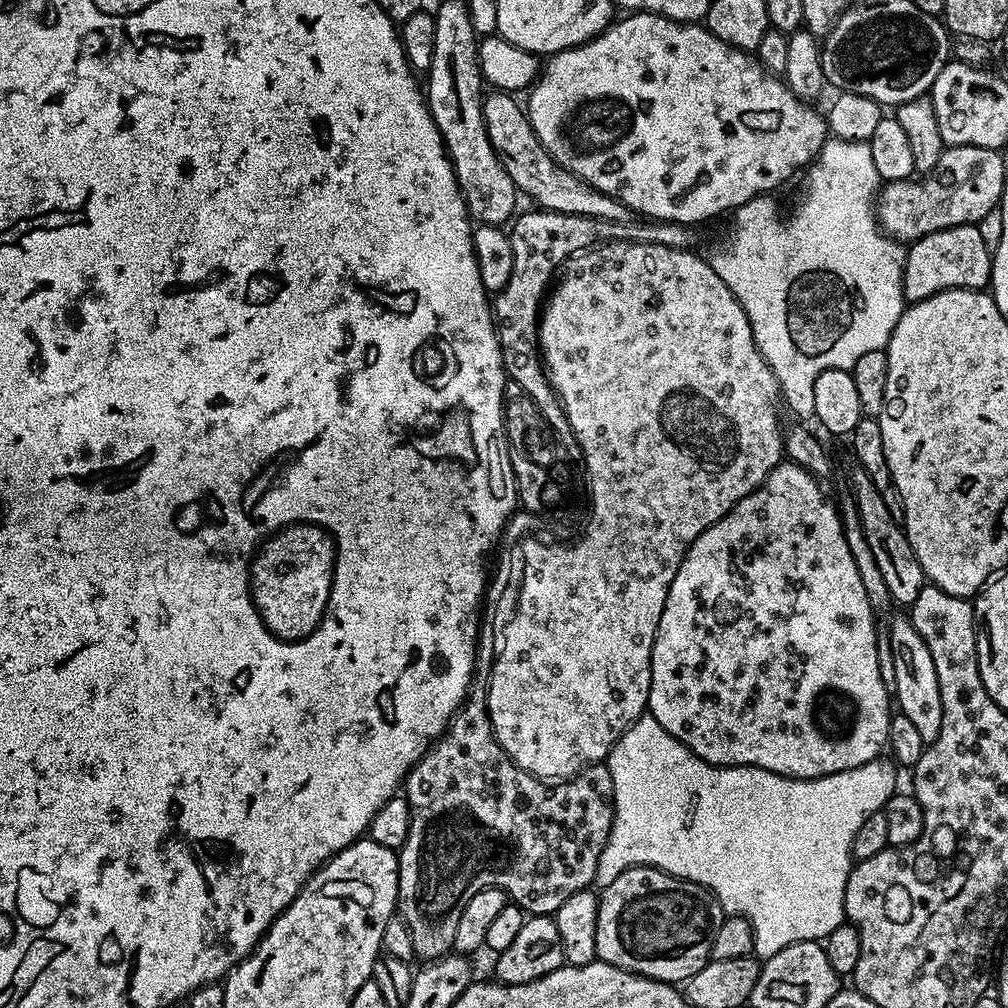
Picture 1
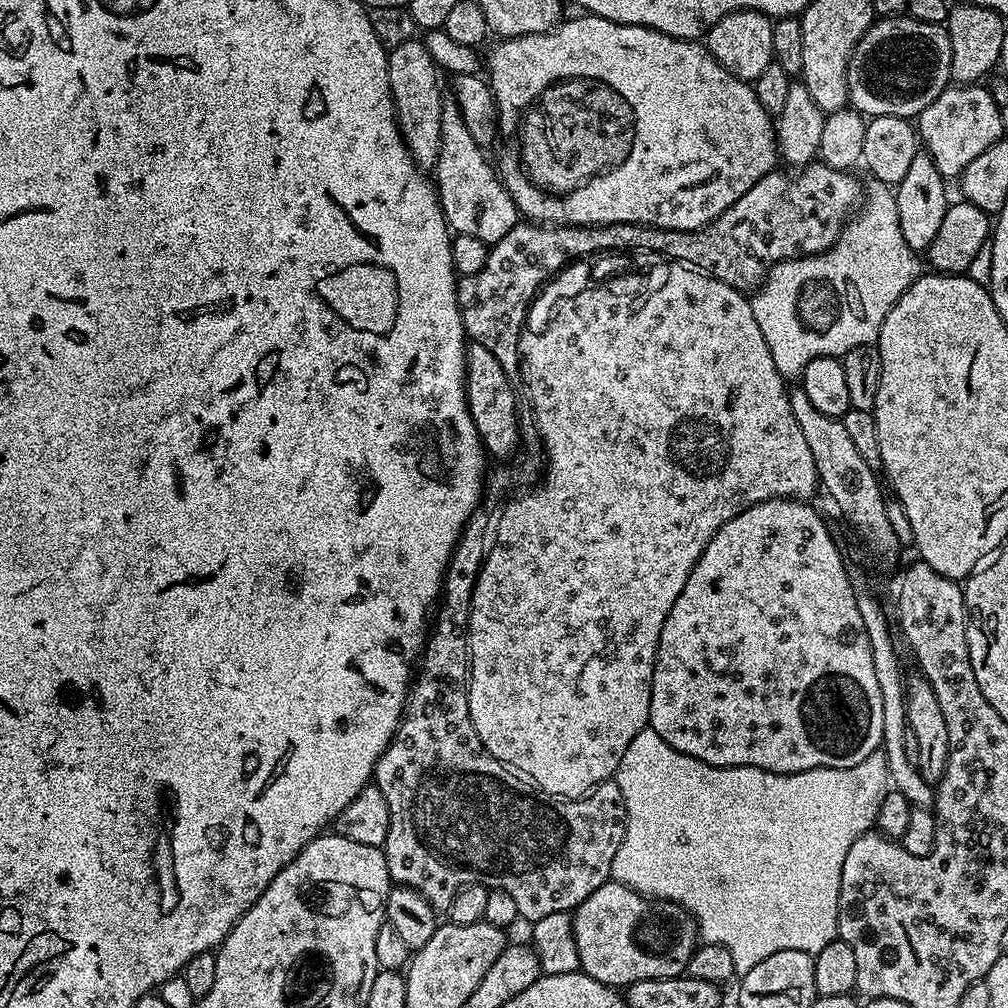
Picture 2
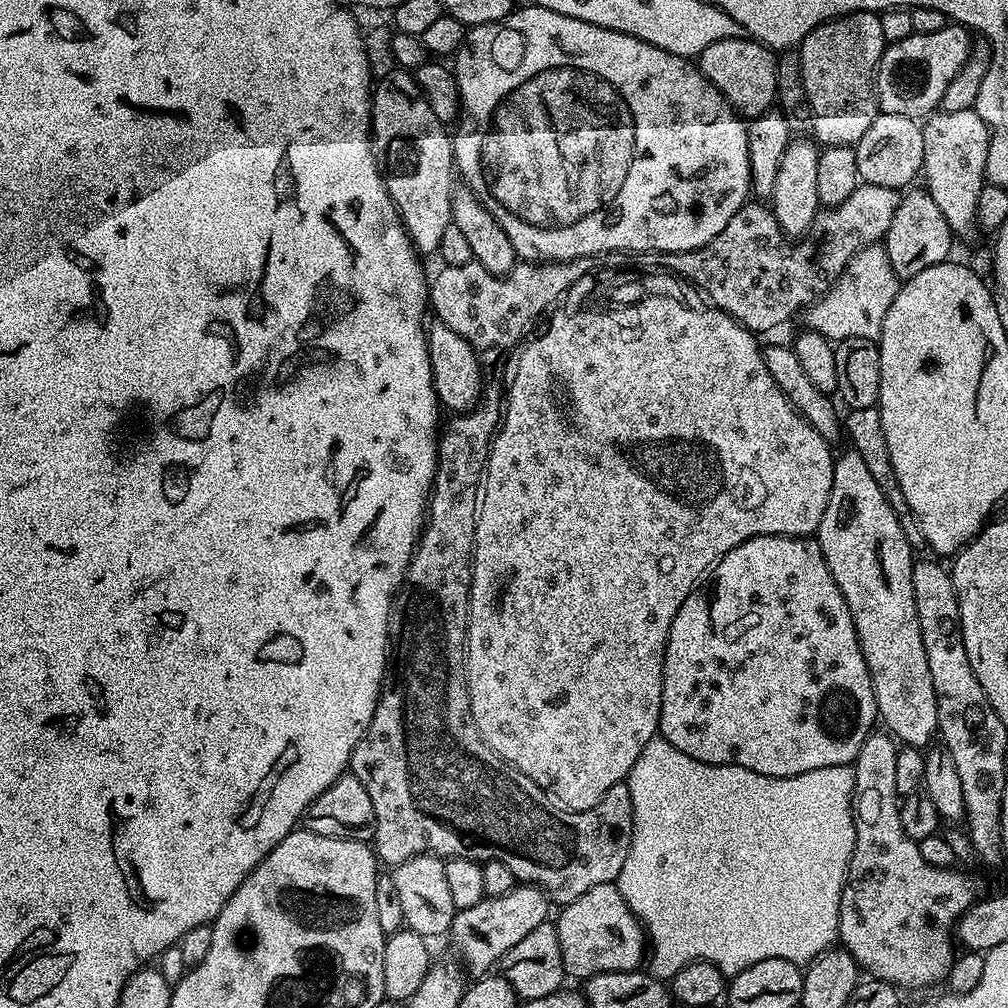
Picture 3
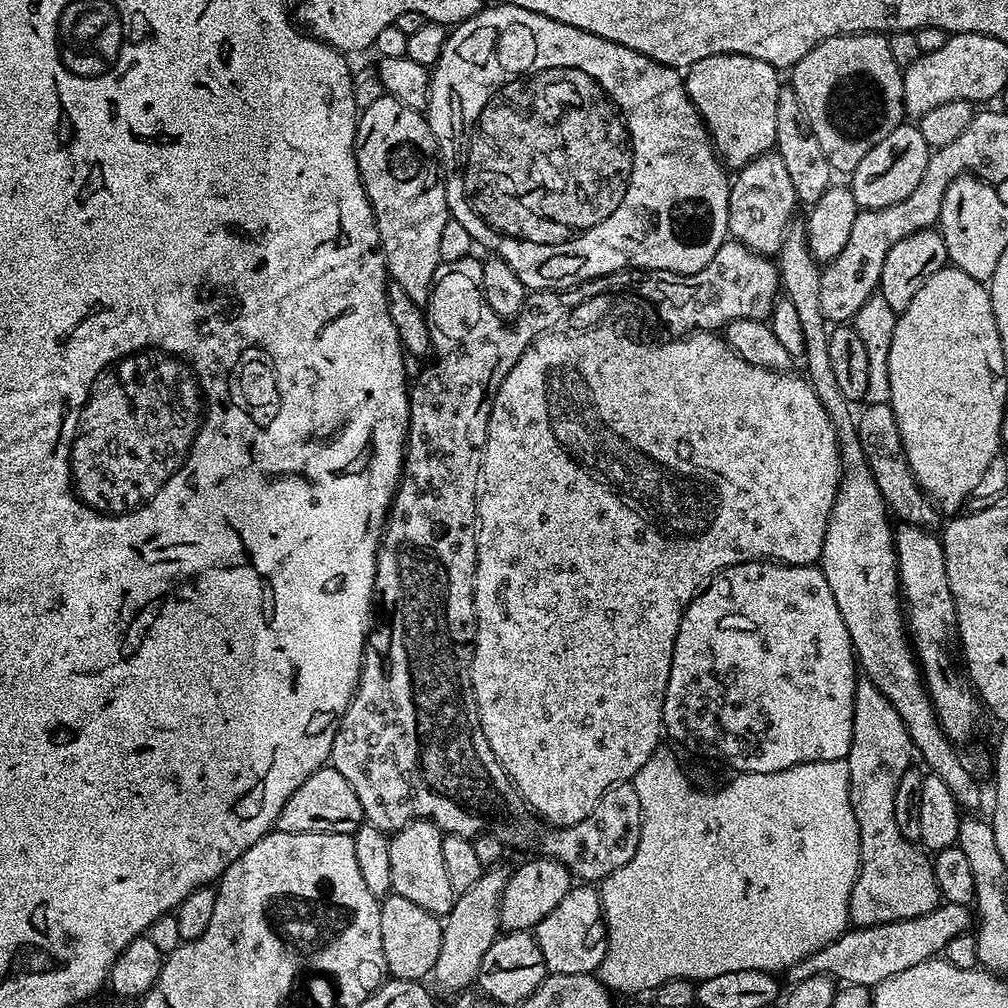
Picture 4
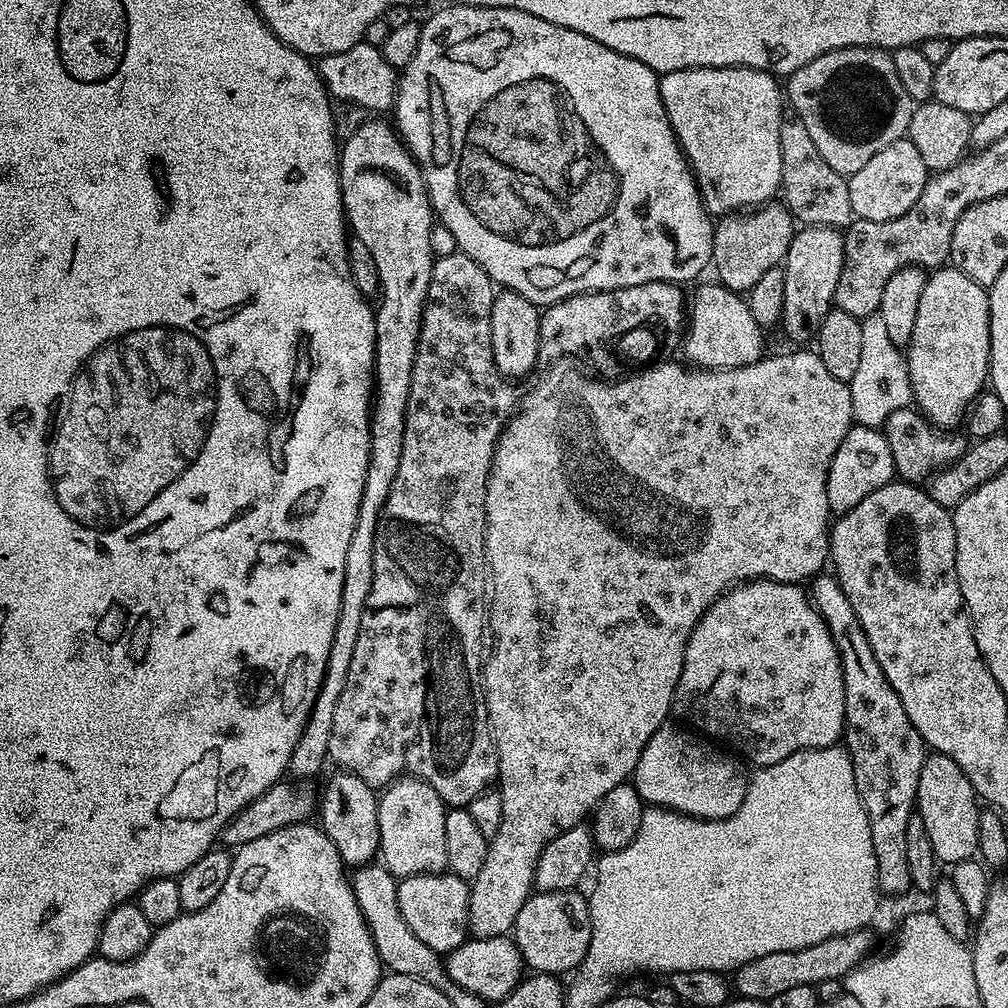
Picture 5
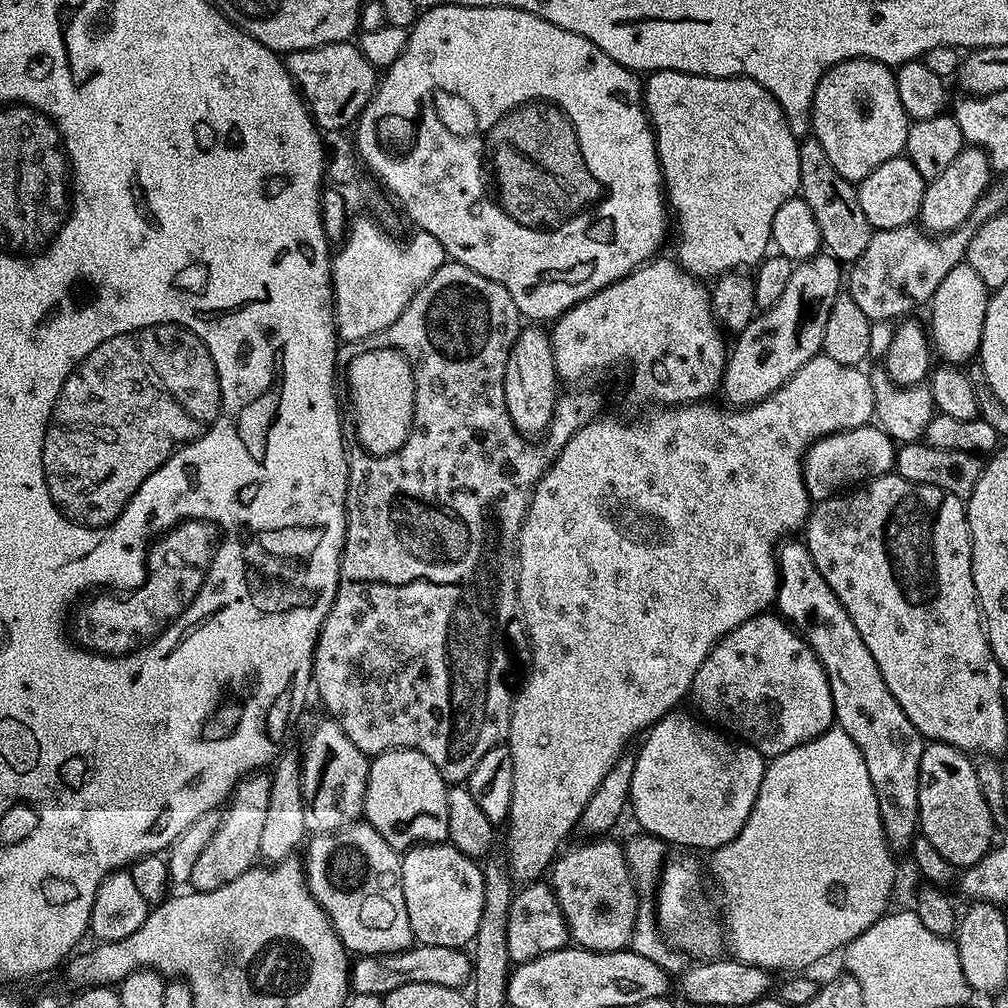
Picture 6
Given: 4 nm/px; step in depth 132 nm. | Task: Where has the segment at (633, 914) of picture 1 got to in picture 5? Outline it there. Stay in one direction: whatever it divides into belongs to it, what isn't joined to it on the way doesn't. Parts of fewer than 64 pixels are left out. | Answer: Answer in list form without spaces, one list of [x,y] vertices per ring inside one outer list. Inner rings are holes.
[[[580,890],[567,892],[537,891],[518,910],[516,923],[512,925],[511,935],[514,937],[520,957],[525,965],[536,974],[571,973],[579,968],[590,950],[590,910],[585,893]]]

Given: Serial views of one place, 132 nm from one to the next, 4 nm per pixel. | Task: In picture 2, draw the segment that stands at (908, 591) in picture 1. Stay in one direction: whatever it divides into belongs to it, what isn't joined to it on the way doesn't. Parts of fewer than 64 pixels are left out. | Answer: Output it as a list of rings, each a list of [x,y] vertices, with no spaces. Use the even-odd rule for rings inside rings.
[[[799,386],[789,391],[788,401],[790,410],[794,410],[794,419],[798,426],[802,426],[802,435],[810,446],[810,454],[814,454],[814,466],[820,479],[819,487],[828,491],[829,498],[840,507],[841,514],[856,527],[857,534],[873,558],[884,568],[894,567],[902,552],[902,545],[898,542],[898,534],[894,534],[894,526],[890,526],[890,518],[886,518],[886,493],[880,489],[881,477],[877,469],[866,466],[843,419],[835,420],[822,414],[810,402],[810,398],[806,398]]]

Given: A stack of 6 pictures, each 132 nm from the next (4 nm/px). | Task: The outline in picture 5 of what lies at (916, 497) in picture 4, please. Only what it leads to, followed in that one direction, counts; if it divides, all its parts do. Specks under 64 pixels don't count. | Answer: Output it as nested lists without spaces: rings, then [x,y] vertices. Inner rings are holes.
[[[912,406],[890,414],[882,431],[886,450],[894,458],[896,476],[901,481],[917,486],[923,485],[935,472],[962,458],[970,443],[969,437],[963,431],[941,430]]]

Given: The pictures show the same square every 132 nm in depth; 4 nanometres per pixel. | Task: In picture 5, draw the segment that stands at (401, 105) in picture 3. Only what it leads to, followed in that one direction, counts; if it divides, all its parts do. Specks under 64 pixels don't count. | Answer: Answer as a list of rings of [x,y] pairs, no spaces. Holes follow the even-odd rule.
[[[368,118],[365,124],[360,124],[348,136],[348,141],[343,141],[340,148],[340,193],[342,194],[342,202],[344,203],[344,214],[346,217],[347,227],[350,229],[351,235],[355,239],[360,240],[363,246],[370,250],[370,255],[374,258],[374,263],[377,266],[378,278],[380,279],[380,295],[378,297],[378,307],[375,309],[376,314],[376,363],[374,365],[374,403],[370,409],[370,419],[372,422],[372,449],[370,450],[370,462],[368,463],[368,473],[366,474],[366,482],[362,490],[362,502],[358,506],[358,522],[354,526],[354,534],[350,534],[350,547],[346,550],[346,570],[343,574],[343,590],[342,602],[340,603],[340,612],[338,618],[338,626],[335,627],[334,641],[331,643],[330,658],[327,659],[326,674],[323,676],[322,686],[319,688],[318,698],[315,699],[315,704],[311,708],[311,714],[308,715],[306,726],[303,728],[302,734],[299,736],[298,744],[294,748],[294,754],[291,755],[291,762],[289,764],[289,773],[296,775],[297,779],[304,780],[312,778],[308,776],[316,775],[323,764],[326,764],[328,748],[330,742],[330,731],[334,722],[334,709],[337,706],[338,698],[341,697],[342,690],[345,689],[346,675],[349,674],[350,661],[354,656],[355,643],[358,640],[358,630],[361,629],[361,618],[364,616],[364,608],[366,598],[369,597],[370,588],[373,586],[373,554],[374,542],[376,541],[376,526],[380,521],[381,515],[384,511],[384,503],[392,489],[394,478],[398,474],[398,462],[402,458],[402,442],[404,441],[404,419],[408,413],[408,399],[410,398],[410,382],[412,381],[412,371],[414,370],[414,358],[418,350],[418,342],[420,341],[420,317],[424,315],[424,303],[428,297],[428,283],[432,277],[432,266],[434,263],[434,253],[432,250],[432,230],[434,227],[434,213],[432,210],[432,203],[428,197],[428,191],[424,185],[424,175],[420,172],[420,165],[408,151],[403,140],[400,139],[395,127],[391,123],[388,124],[384,118]]]

